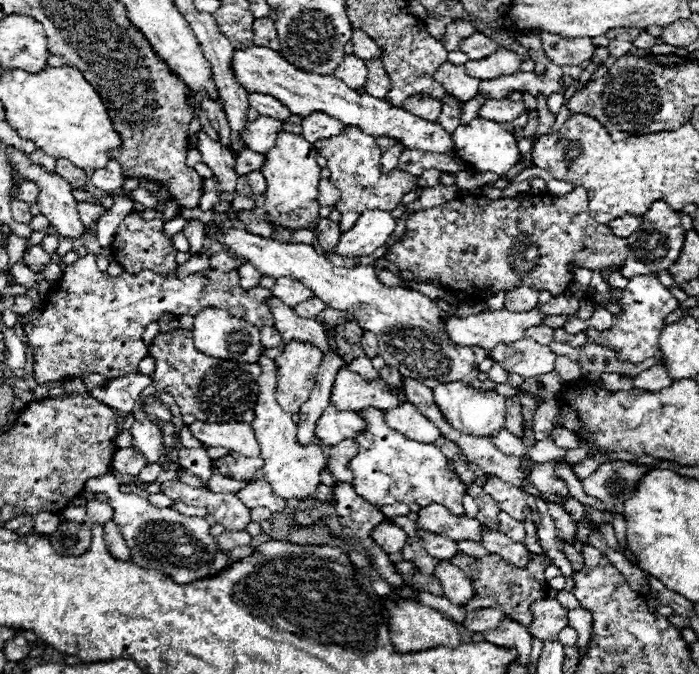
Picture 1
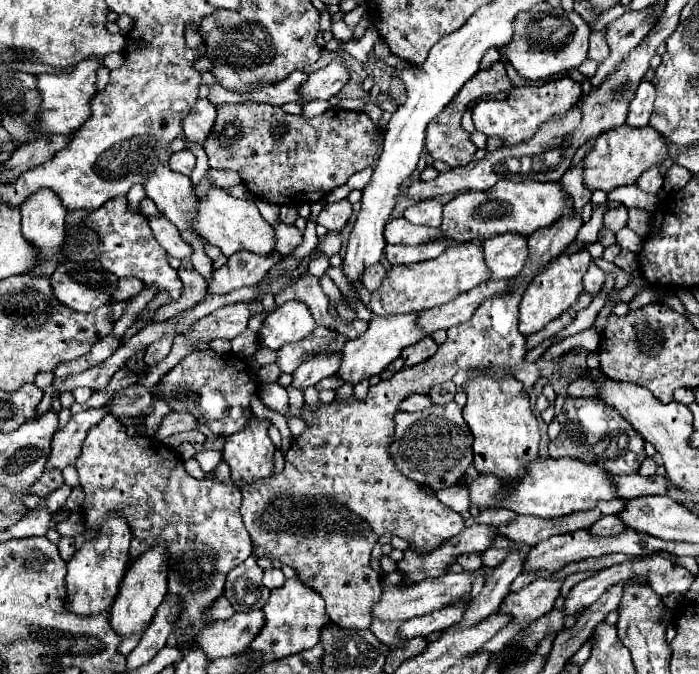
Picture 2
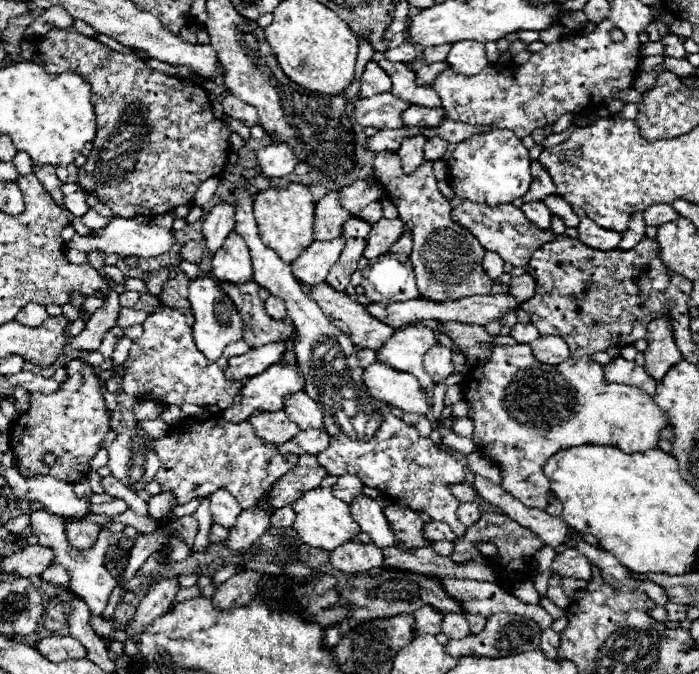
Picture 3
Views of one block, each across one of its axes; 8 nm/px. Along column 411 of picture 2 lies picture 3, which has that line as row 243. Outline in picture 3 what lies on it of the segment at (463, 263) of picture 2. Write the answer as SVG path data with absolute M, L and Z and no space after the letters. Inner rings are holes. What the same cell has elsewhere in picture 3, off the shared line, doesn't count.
M290 182L288 186L272 186L268 190L258 192L254 196L254 216L258 222L262 242L274 248L274 252L278 252L278 256L288 264L292 264L314 242L314 200L310 188L304 186L302 182Z

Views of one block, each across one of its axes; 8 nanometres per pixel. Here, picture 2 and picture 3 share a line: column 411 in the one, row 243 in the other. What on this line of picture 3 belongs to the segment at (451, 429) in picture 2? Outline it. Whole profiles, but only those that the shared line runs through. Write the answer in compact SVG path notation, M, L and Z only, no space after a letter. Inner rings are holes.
M378 152L374 158L376 178L382 182L388 200L398 208L400 220L412 230L414 246L410 262L422 298L446 302L474 294L490 294L492 280L482 270L482 258L486 250L466 228L462 230L460 224L450 220L452 206L438 190L438 180L432 174L432 164L432 160L424 160L416 172L404 174L398 152Z

